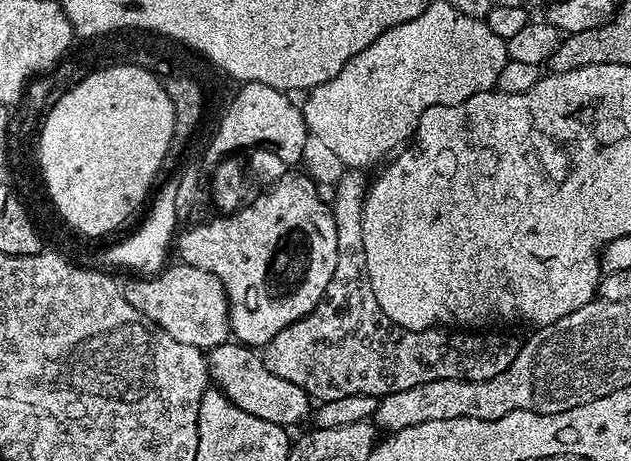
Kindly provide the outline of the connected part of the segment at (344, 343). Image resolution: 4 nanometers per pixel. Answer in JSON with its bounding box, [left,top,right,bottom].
[260,168,519,403]

